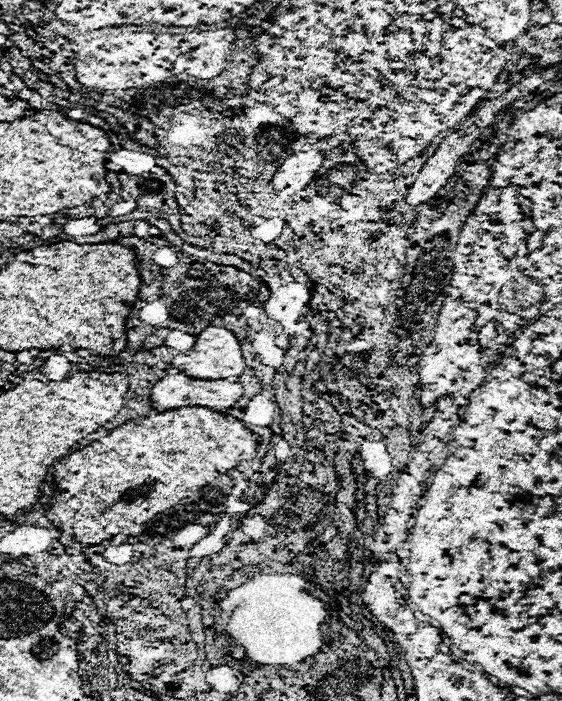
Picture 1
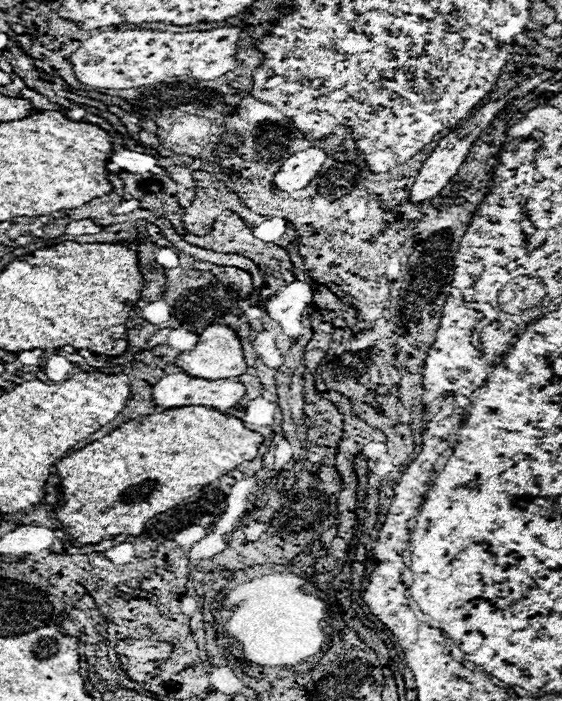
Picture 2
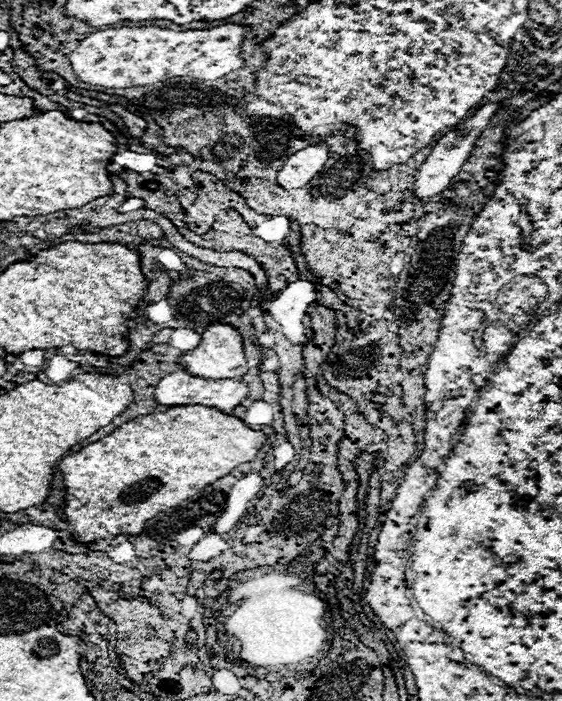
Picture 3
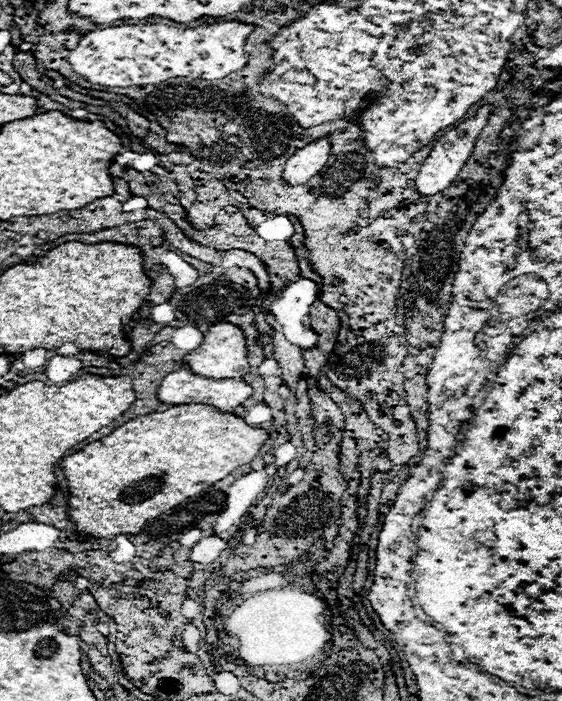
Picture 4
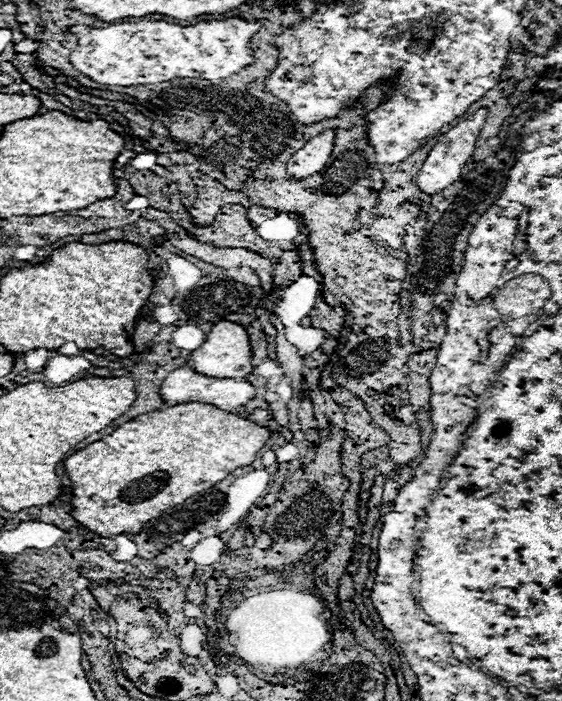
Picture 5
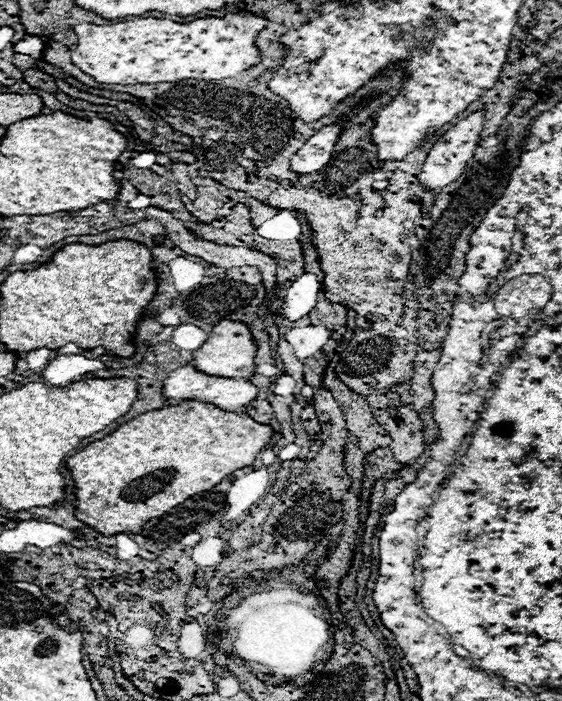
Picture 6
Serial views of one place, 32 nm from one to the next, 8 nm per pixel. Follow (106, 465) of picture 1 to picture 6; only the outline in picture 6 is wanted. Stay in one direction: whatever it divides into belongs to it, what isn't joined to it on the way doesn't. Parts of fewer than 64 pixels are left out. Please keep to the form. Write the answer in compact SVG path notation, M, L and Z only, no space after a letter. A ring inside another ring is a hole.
M182 400L176 406L164 406L140 414L134 420L118 426L118 430L114 430L110 436L88 444L84 450L66 460L76 486L76 518L104 536L114 536L120 532L136 534L148 520L166 514L170 508L182 504L194 494L212 490L234 470L250 466L272 436L272 426L252 420L248 414L238 416L198 400Z

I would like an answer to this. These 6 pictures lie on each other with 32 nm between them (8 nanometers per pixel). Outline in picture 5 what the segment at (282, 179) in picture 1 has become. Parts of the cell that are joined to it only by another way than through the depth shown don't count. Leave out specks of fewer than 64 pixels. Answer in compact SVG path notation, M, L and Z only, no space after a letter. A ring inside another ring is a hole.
M328 128L320 132L318 136L310 138L304 148L290 158L288 162L288 174L294 176L294 180L302 180L314 172L323 170L329 163L332 148L334 148L336 130Z

